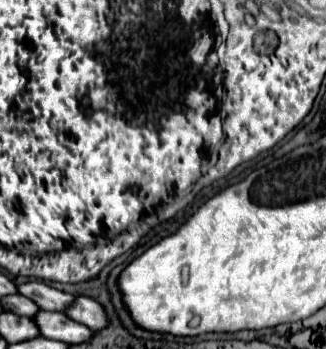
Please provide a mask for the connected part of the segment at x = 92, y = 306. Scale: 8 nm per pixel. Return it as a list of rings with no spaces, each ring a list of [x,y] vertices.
[[[75,296],[75,300],[63,310],[73,322],[79,322],[91,330],[101,330],[105,326],[103,306],[87,296]]]

